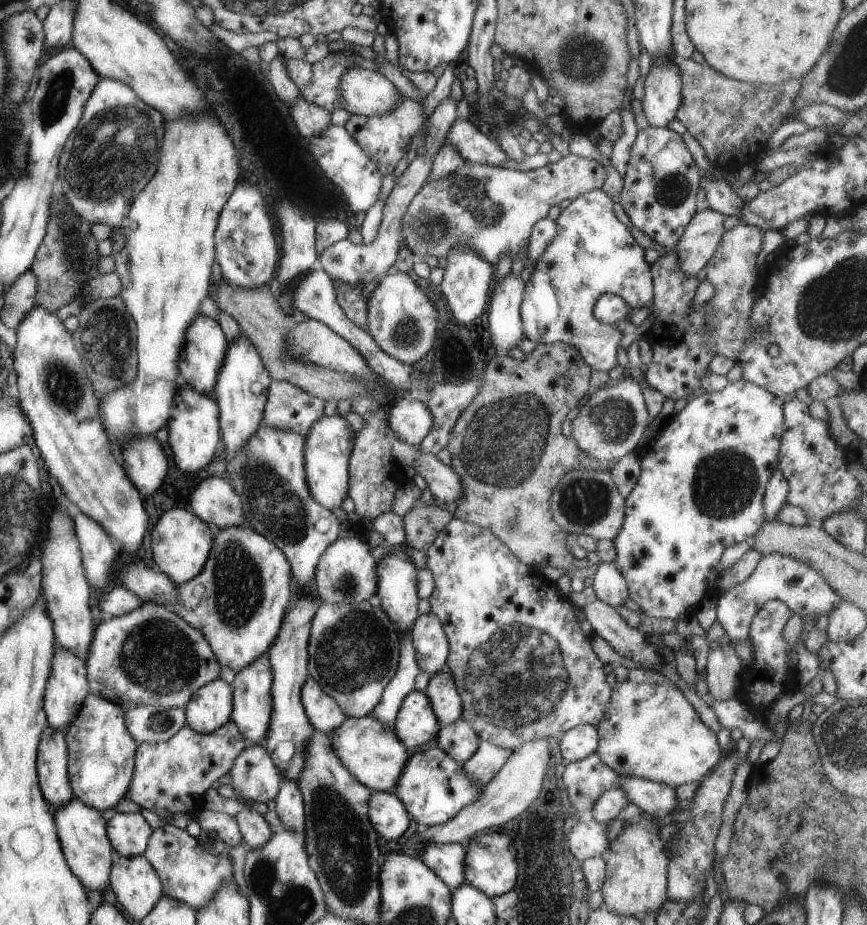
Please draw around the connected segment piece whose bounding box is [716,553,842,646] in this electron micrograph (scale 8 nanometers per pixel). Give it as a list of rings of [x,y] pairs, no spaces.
[[[772,553],[763,555],[754,568],[754,572],[736,586],[730,587],[723,593],[717,595],[716,603],[717,620],[723,626],[725,632],[733,639],[733,642],[745,642],[749,646],[752,640],[749,638],[751,620],[754,618],[759,608],[771,600],[780,600],[790,607],[793,614],[802,618],[804,623],[818,620],[820,616],[830,614],[840,602],[838,592],[836,592],[826,579],[809,564],[804,564],[801,560],[796,560],[785,554]]]

